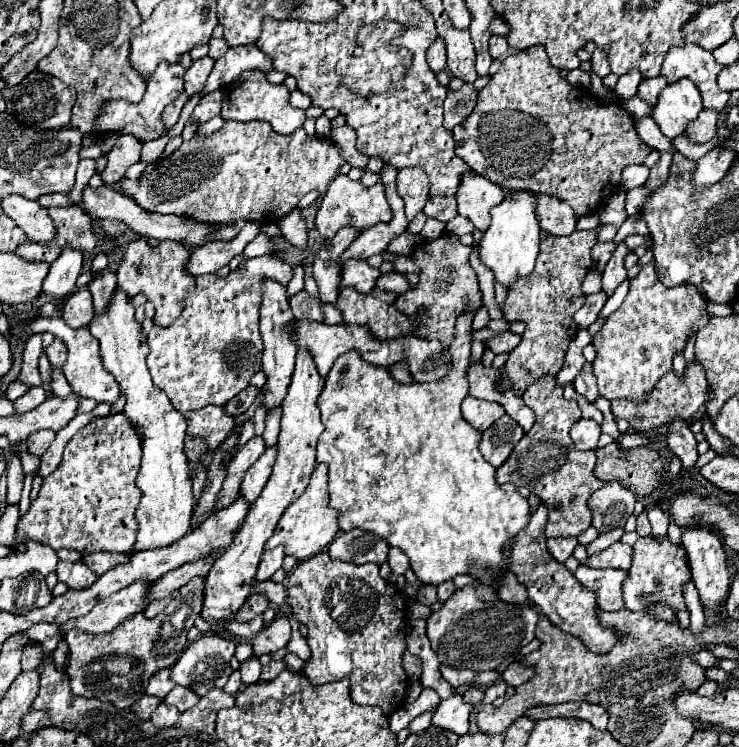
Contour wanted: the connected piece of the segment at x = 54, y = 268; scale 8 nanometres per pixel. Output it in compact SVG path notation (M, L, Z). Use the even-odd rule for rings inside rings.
M63 249L61 255L51 263L49 275L43 283L43 293L63 299L73 293L75 281L83 267L83 253L79 249Z

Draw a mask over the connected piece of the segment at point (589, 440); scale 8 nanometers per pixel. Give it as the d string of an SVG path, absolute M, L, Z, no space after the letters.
M579 419L571 427L571 439L579 451L589 451L597 449L597 441L601 435L601 425L591 419Z

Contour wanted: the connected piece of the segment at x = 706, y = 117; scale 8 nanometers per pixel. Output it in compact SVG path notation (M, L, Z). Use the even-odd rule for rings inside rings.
M703 109L699 113L699 117L693 123L689 123L689 127L687 127L685 133L695 143L707 143L707 141L711 141L717 135L717 119L719 119L719 113L717 111Z

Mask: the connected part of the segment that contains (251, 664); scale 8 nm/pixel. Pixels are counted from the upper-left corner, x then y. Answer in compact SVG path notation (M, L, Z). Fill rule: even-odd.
M249 657L247 661L241 663L241 679L243 679L243 685L253 685L259 681L259 675L261 675L261 663L257 657Z

